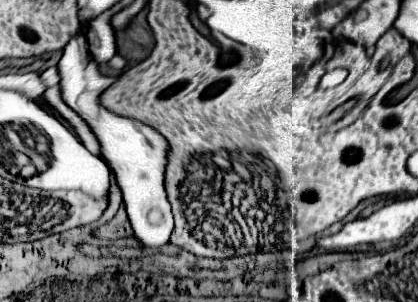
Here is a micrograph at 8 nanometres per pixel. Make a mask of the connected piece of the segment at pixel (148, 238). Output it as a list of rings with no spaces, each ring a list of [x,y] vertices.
[[[78,33],[62,49],[62,57],[58,61],[60,95],[64,103],[72,111],[76,111],[90,127],[90,131],[96,135],[96,141],[100,145],[100,157],[108,165],[110,173],[114,173],[116,183],[122,191],[122,201],[124,201],[134,237],[142,241],[142,245],[146,247],[162,247],[168,243],[174,229],[170,203],[166,201],[166,191],[164,191],[164,167],[166,167],[168,145],[162,139],[162,135],[156,133],[156,129],[128,117],[112,115],[110,111],[104,111],[100,103],[96,103],[100,93],[108,85],[112,85],[114,77],[100,75],[86,47],[88,45],[84,35]]]

